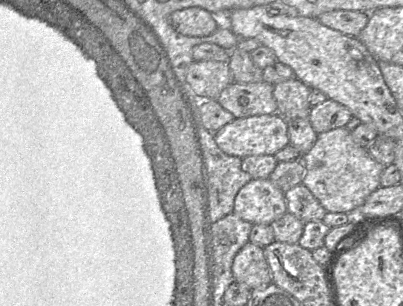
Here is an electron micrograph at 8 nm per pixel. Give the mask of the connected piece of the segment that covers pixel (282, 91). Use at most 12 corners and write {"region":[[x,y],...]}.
{"region":[[296,77],[273,86],[277,113],[309,117],[311,88]]}

